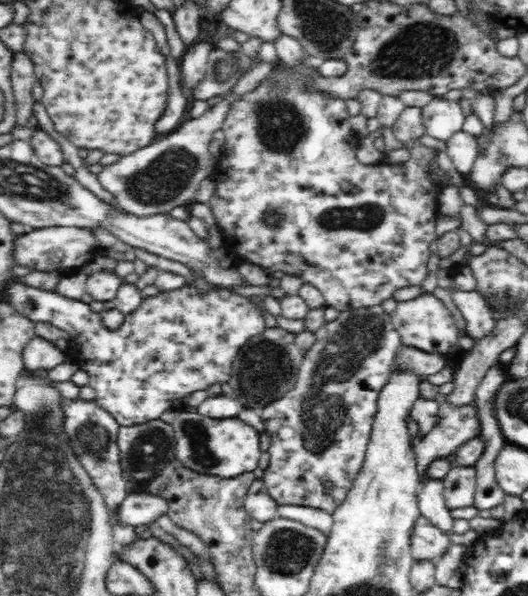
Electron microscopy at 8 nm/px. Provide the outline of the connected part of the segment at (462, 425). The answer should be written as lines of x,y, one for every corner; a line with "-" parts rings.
442,394
437,396
436,401
439,405
436,425
420,441
414,444
416,459
418,460
420,483
430,480
429,477
425,475
425,471
431,461
448,457
463,443
478,438
480,435
480,422
478,421
478,412
476,412
474,405
462,405
462,407
450,405
445,400
445,395

